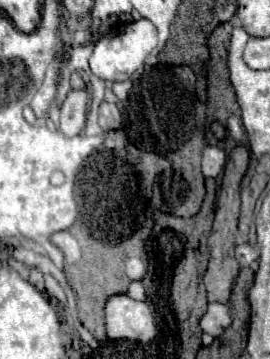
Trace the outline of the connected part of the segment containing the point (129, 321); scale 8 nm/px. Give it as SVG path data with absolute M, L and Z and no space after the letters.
M112 295L106 301L106 331L110 339L150 343L156 337L154 311L148 303L128 295Z

